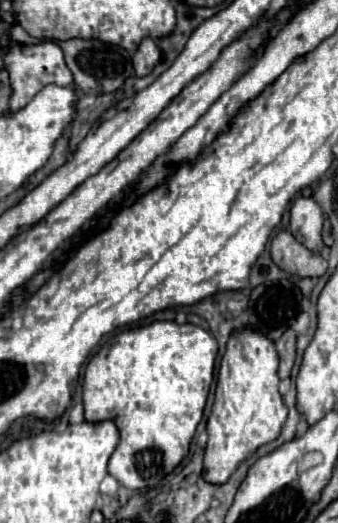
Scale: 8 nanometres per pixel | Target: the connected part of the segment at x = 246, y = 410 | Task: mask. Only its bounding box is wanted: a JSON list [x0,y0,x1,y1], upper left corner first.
[204,326,288,484]

